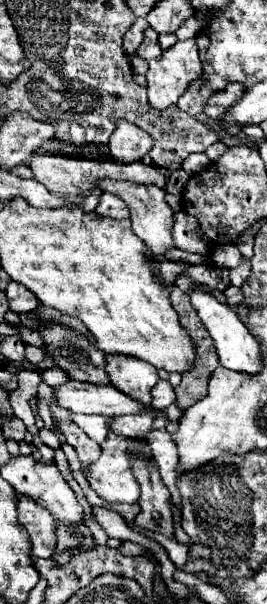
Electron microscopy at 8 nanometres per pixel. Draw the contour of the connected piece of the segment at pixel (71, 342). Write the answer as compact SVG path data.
M24 313L20 315L20 321L26 325L26 327L32 327L32 329L38 329L46 341L46 347L48 347L48 353L54 357L54 363L56 367L64 369L72 379L76 381L86 381L86 383L92 383L92 385L108 385L110 379L108 379L108 373L104 371L104 353L96 347L96 345L90 345L80 333L68 329L68 327L62 327L62 325L48 325L48 327L40 327L40 321L34 313Z

